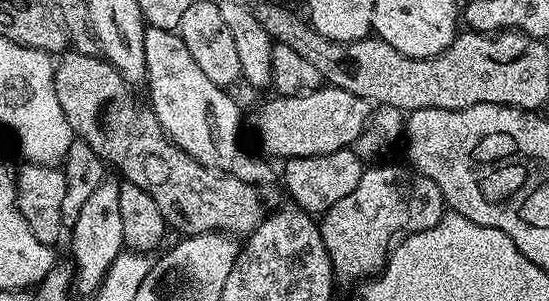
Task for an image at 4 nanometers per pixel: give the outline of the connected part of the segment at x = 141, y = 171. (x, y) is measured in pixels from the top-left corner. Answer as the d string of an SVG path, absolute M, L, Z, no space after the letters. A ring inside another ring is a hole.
M73 49L67 50L55 62L54 84L60 109L68 117L68 125L77 138L83 139L97 153L103 163L114 167L123 176L125 182L140 185L152 201L156 201L160 213L164 213L167 228L174 227L179 236L199 235L209 231L225 231L227 235L245 237L259 227L268 214L268 206L262 200L257 186L228 171L215 171L213 167L200 165L184 149L180 149L164 133L156 113L145 102L137 103L126 79L111 63L98 55L85 55Z

